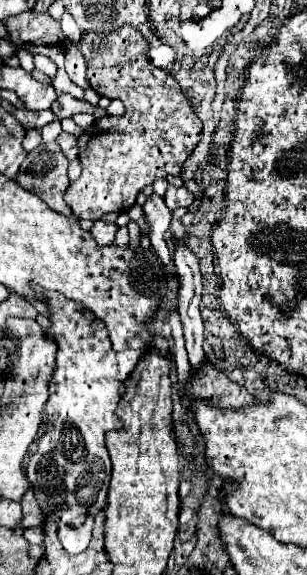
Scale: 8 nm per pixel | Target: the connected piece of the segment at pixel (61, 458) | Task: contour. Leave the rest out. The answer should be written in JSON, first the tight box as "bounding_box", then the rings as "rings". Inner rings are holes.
{"bounding_box":[27,291,121,555],"rings":[[[43,291],[49,301],[49,309],[53,315],[53,325],[47,329],[47,337],[57,343],[57,363],[51,379],[51,393],[45,405],[45,433],[37,439],[33,453],[27,461],[27,477],[31,487],[35,489],[41,513],[45,521],[59,521],[59,541],[69,555],[81,553],[89,541],[93,531],[93,521],[99,511],[105,509],[107,489],[111,479],[111,459],[105,447],[107,431],[121,429],[121,421],[115,413],[119,403],[119,377],[117,377],[117,359],[111,349],[111,339],[103,321],[95,317],[87,307],[79,305],[79,301],[65,299],[63,293]]]}

